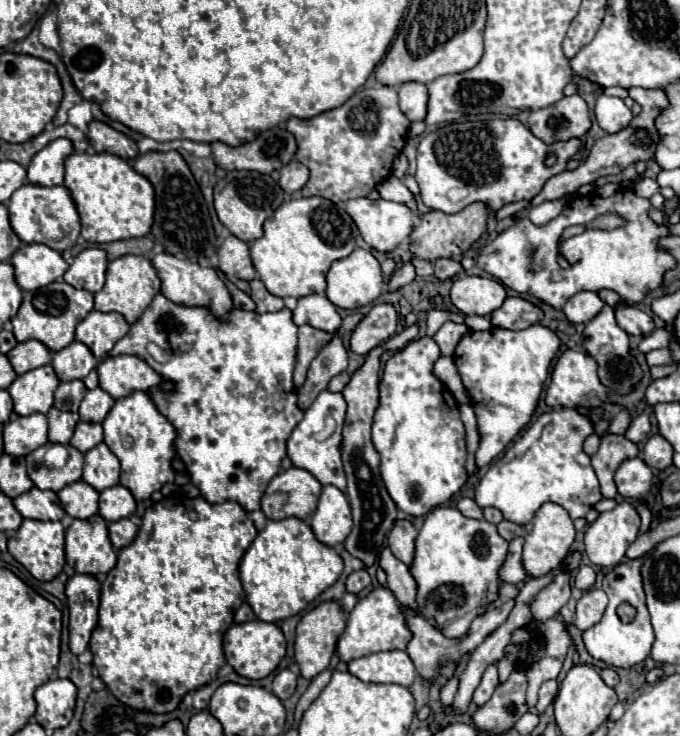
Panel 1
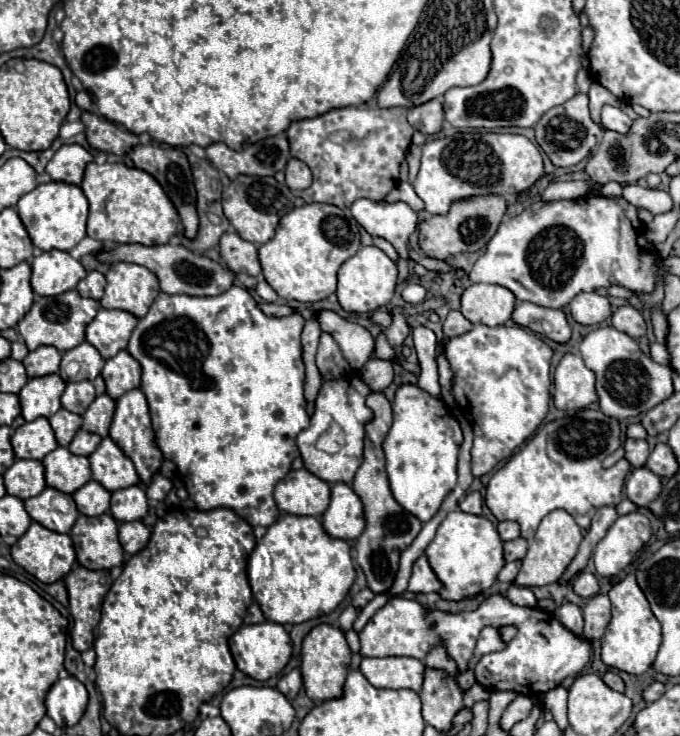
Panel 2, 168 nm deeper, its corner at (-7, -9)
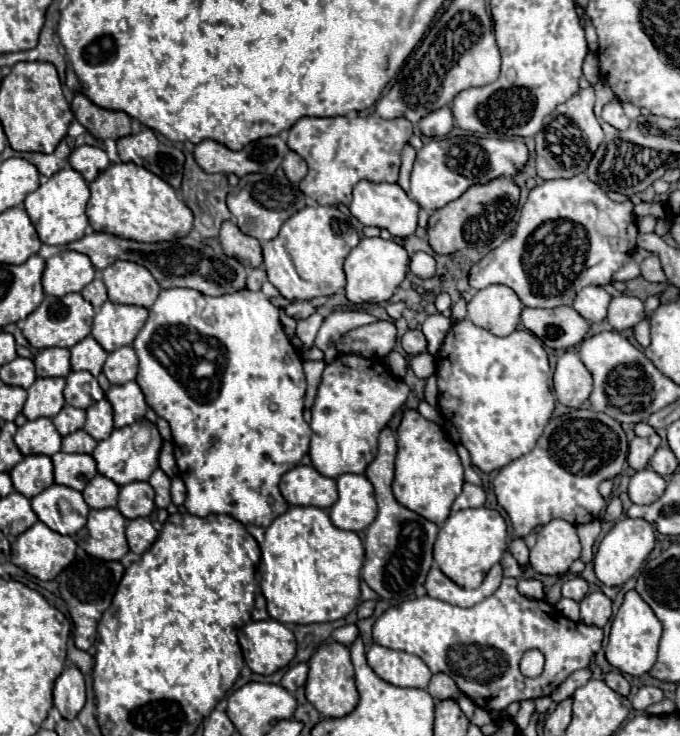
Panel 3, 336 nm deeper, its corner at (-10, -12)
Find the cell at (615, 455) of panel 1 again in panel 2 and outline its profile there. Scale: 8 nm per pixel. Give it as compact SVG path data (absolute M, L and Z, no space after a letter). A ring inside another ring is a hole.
M625 439L623 443L625 449L625 459L631 463L631 467L643 467L647 457L649 457L649 445L647 441L637 441L637 439Z

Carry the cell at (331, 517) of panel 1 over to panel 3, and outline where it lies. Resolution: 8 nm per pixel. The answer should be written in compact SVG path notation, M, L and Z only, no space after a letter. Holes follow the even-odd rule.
M342 474L338 480L338 500L330 508L334 526L360 532L376 516L374 486L366 474Z

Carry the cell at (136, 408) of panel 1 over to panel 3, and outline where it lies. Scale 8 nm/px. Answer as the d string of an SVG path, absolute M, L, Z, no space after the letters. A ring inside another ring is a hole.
M132 380L122 386L110 386L106 392L106 400L114 408L114 426L122 428L142 418L146 412L146 400L140 386Z

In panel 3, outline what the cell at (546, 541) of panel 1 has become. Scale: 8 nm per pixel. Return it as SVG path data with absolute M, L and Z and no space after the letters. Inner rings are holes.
M550 520L544 524L530 550L532 570L544 576L556 576L580 556L580 540L576 528L566 520Z

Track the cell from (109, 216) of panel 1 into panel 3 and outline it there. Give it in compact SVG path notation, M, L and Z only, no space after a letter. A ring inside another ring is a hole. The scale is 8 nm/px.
M132 162L110 164L110 168L90 184L86 214L96 232L110 232L138 242L178 240L192 230L194 222L192 210L180 200L180 194L168 182Z

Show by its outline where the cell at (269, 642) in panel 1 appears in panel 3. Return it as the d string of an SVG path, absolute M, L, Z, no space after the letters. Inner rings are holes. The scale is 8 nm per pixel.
M254 620L238 630L244 660L256 674L272 674L288 666L296 654L296 638L278 620Z

